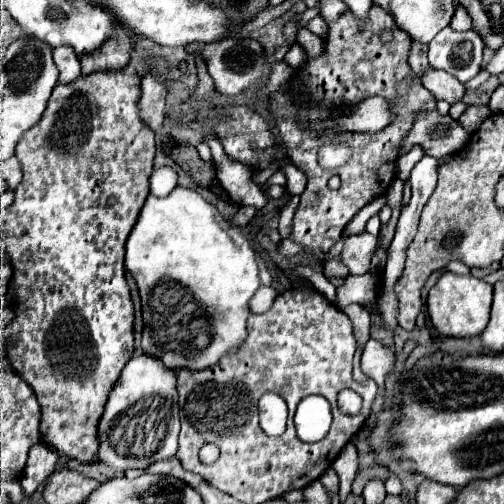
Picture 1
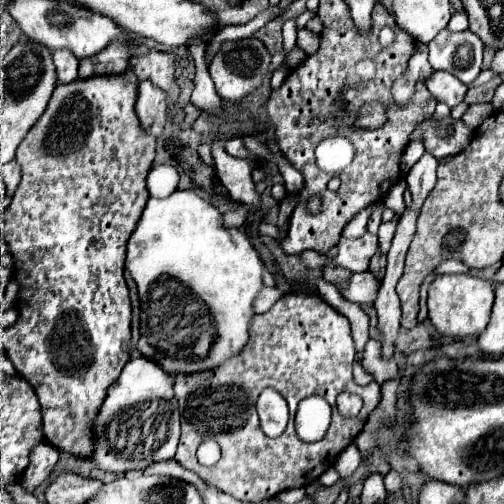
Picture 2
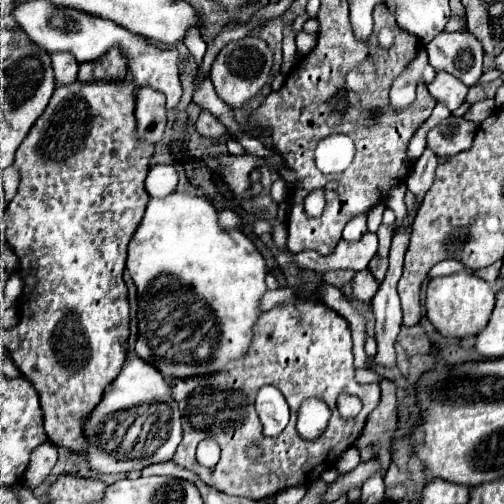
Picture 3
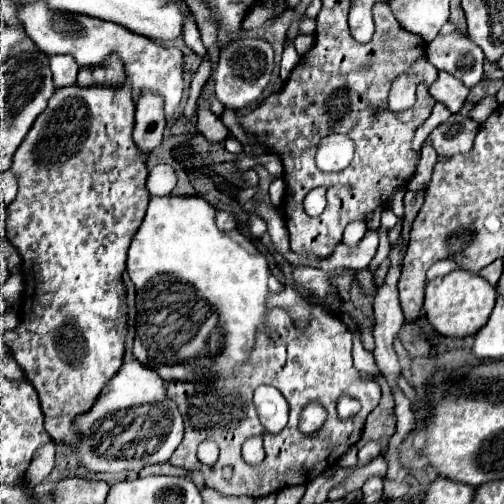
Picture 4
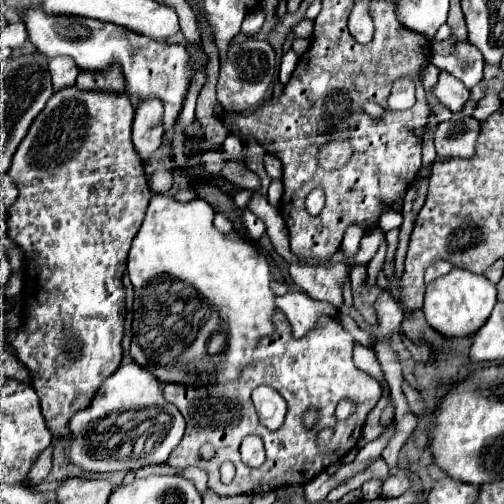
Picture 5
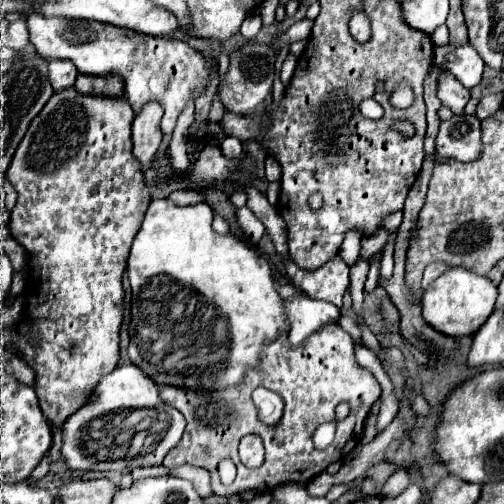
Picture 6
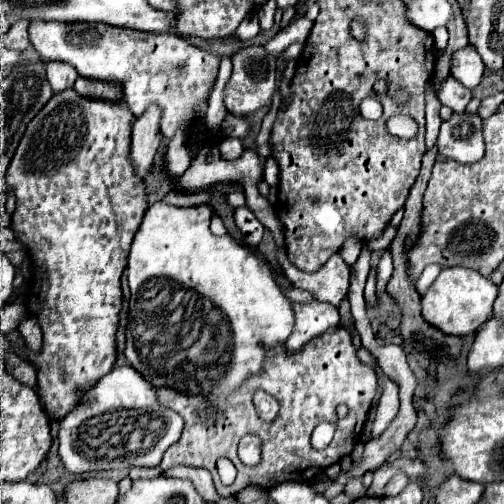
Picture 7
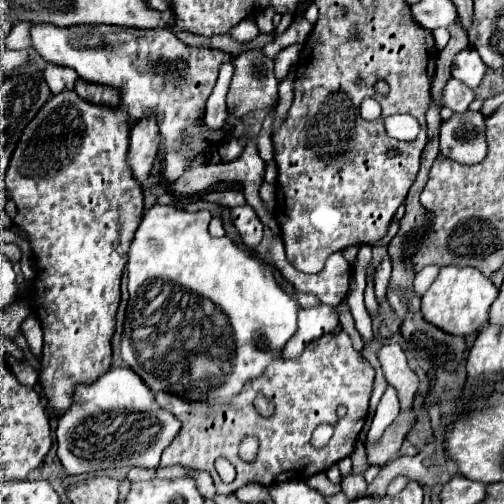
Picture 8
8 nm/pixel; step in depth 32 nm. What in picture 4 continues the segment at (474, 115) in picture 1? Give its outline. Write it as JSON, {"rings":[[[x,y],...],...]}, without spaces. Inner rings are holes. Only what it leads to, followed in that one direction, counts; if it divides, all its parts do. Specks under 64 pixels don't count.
{"rings":[[[486,96],[484,100],[480,100],[480,102],[472,108],[470,118],[482,124],[482,122],[484,122],[496,108],[498,108],[498,100],[496,100],[496,96]]]}

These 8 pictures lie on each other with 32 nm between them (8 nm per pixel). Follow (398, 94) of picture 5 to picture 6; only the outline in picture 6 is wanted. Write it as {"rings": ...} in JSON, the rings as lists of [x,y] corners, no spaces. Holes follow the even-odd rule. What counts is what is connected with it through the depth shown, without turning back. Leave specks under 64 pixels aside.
{"rings":[[[404,82],[398,84],[394,94],[392,94],[392,98],[390,98],[390,102],[396,108],[408,108],[412,104],[412,90],[410,90],[410,86],[404,84]]]}

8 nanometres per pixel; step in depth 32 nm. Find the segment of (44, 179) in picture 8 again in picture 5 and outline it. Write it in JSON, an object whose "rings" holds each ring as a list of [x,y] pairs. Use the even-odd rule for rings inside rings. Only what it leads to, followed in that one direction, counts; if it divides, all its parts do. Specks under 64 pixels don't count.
{"rings":[[[76,86],[58,90],[52,94],[52,98],[48,100],[46,108],[36,116],[36,120],[32,122],[32,128],[28,128],[26,138],[20,142],[20,148],[14,154],[12,166],[8,170],[8,174],[12,176],[16,188],[18,188],[18,200],[14,202],[14,206],[10,206],[8,214],[8,238],[14,240],[22,250],[24,250],[24,274],[26,274],[26,288],[30,294],[34,296],[26,296],[26,306],[24,306],[24,314],[22,314],[22,328],[12,332],[8,338],[8,342],[14,346],[18,360],[30,370],[32,374],[32,386],[40,398],[40,408],[42,414],[46,418],[46,426],[50,428],[50,432],[56,436],[66,436],[68,428],[68,420],[74,416],[74,412],[78,412],[80,408],[86,408],[92,400],[92,396],[96,394],[98,386],[102,384],[102,380],[106,376],[110,376],[122,360],[122,332],[124,332],[124,286],[122,286],[122,274],[126,270],[126,256],[132,244],[132,238],[136,236],[148,202],[152,198],[152,192],[148,188],[146,182],[146,174],[144,174],[144,164],[138,158],[138,154],[134,152],[134,144],[130,138],[132,132],[132,120],[134,120],[134,108],[128,100],[128,94],[110,94],[110,92],[82,92]]]}

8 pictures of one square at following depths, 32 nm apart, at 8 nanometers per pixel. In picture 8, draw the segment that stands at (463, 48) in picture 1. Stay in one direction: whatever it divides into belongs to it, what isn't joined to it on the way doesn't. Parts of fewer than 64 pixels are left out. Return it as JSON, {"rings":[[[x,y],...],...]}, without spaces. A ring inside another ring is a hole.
{"rings":[[[466,48],[462,50],[454,64],[452,64],[452,76],[458,78],[460,82],[464,82],[468,88],[478,88],[484,74],[486,74],[486,64],[482,62],[482,58],[478,56],[478,52],[474,48]]]}

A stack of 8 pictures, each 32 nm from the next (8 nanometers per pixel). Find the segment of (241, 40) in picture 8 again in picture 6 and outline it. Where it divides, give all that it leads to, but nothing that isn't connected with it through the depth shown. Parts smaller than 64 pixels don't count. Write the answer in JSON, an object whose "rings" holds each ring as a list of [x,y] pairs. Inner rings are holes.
{"rings":[[[256,14],[256,16],[248,16],[244,22],[242,22],[242,26],[240,26],[240,34],[242,34],[242,38],[246,38],[246,40],[252,40],[256,34],[258,34],[258,30],[260,30],[260,16]]]}

